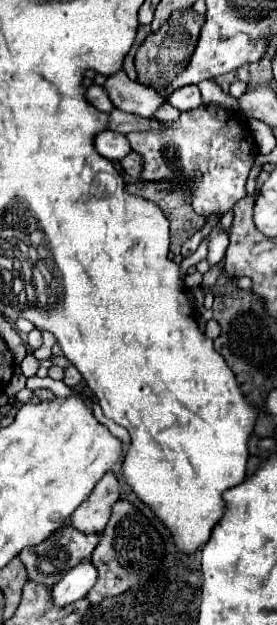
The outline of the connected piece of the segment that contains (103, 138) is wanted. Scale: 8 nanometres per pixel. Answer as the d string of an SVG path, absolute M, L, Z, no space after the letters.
M112 131L96 135L96 149L110 161L120 161L120 157L126 157L132 151L128 139L122 133L112 133Z

